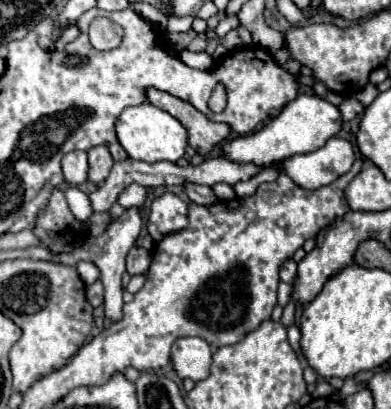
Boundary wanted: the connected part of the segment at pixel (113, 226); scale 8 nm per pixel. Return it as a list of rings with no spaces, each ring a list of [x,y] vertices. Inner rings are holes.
[[[134,207],[134,209],[124,211],[122,217],[114,219],[102,235],[88,239],[82,247],[78,247],[78,249],[70,251],[70,253],[50,253],[44,247],[26,247],[26,249],[16,249],[16,259],[18,257],[46,259],[46,261],[56,261],[56,263],[64,263],[64,265],[76,265],[78,261],[92,261],[94,265],[98,265],[98,269],[102,273],[100,281],[102,281],[102,285],[106,289],[106,295],[104,295],[104,315],[106,315],[106,319],[110,323],[116,323],[124,315],[124,311],[122,311],[122,307],[124,307],[124,301],[122,301],[122,293],[124,293],[124,289],[122,289],[122,273],[126,271],[126,255],[128,255],[130,247],[136,243],[140,227],[142,227],[140,213]]]

